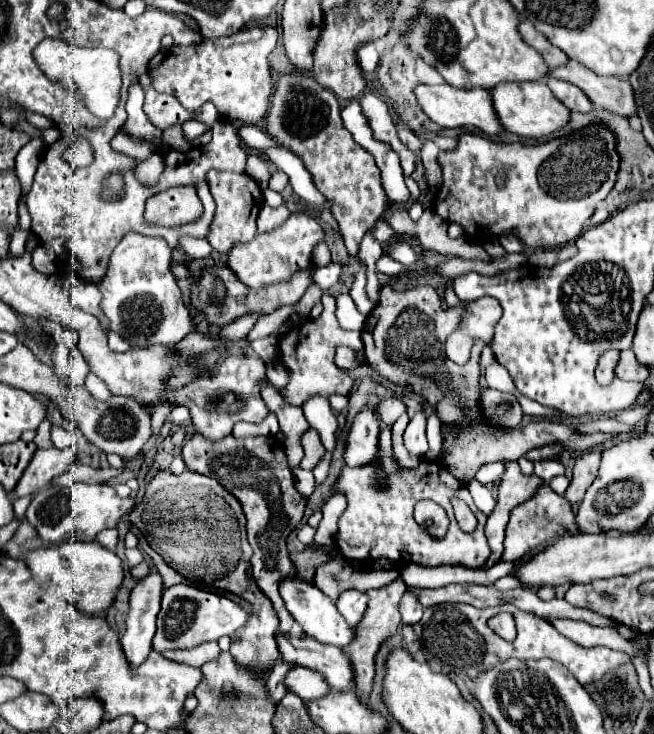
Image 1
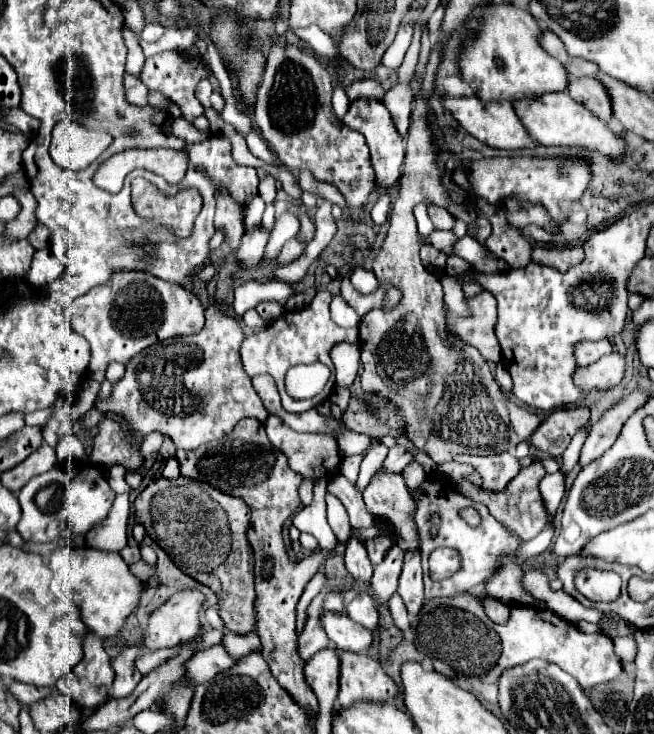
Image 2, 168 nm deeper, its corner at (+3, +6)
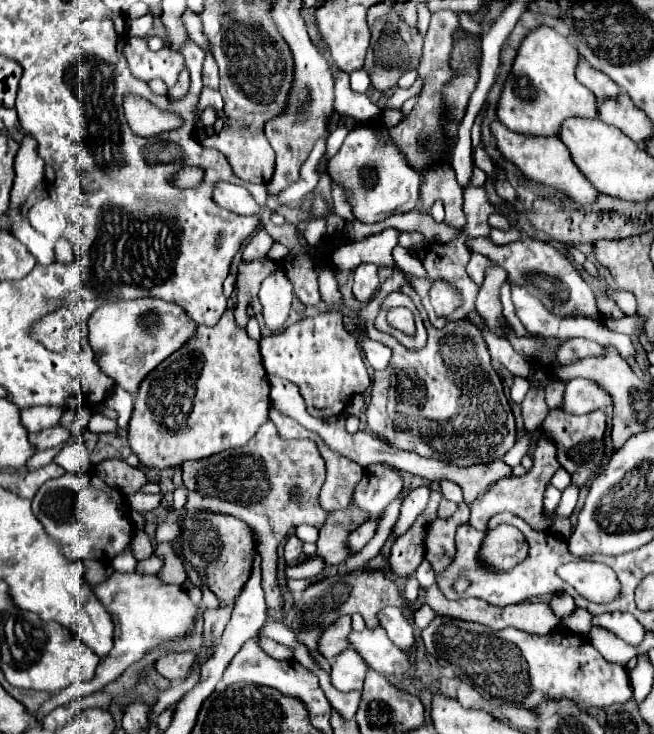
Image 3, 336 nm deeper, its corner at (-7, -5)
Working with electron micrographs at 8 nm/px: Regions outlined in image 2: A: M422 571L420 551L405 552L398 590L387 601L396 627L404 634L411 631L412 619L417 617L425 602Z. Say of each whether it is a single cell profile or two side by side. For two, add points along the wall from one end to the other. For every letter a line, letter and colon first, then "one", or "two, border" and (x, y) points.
A: two, border (397, 592), (404, 606), (411, 619)

